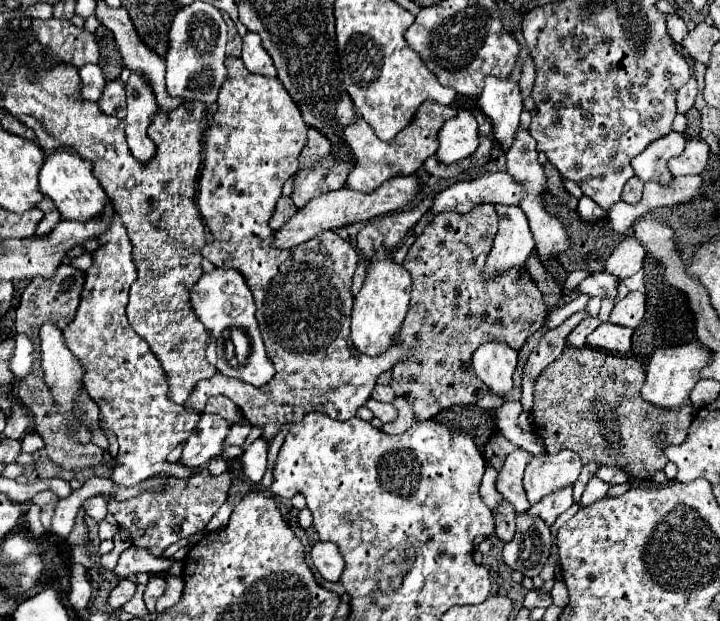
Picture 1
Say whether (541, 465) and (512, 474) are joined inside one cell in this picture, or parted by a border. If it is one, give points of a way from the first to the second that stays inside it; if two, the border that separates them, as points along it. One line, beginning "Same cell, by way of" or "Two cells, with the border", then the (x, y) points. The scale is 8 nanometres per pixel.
Two cells, with the border (531, 505), (529, 498), (526, 494), (526, 489), (523, 485), (523, 477), (526, 466), (532, 461), (533, 456)

